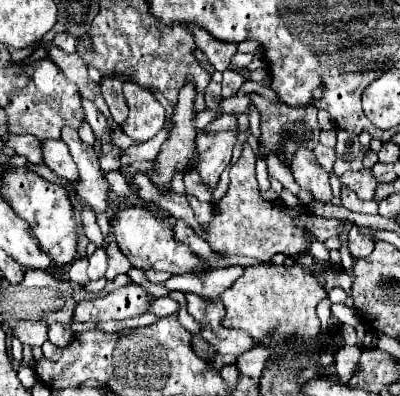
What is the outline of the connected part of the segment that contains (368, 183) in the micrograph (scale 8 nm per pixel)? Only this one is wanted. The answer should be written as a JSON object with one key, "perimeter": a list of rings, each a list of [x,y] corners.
{"perimeter":[[[360,170],[360,172],[346,172],[338,176],[340,184],[354,190],[360,200],[372,200],[374,188],[376,188],[376,178],[372,176],[370,170]]]}

